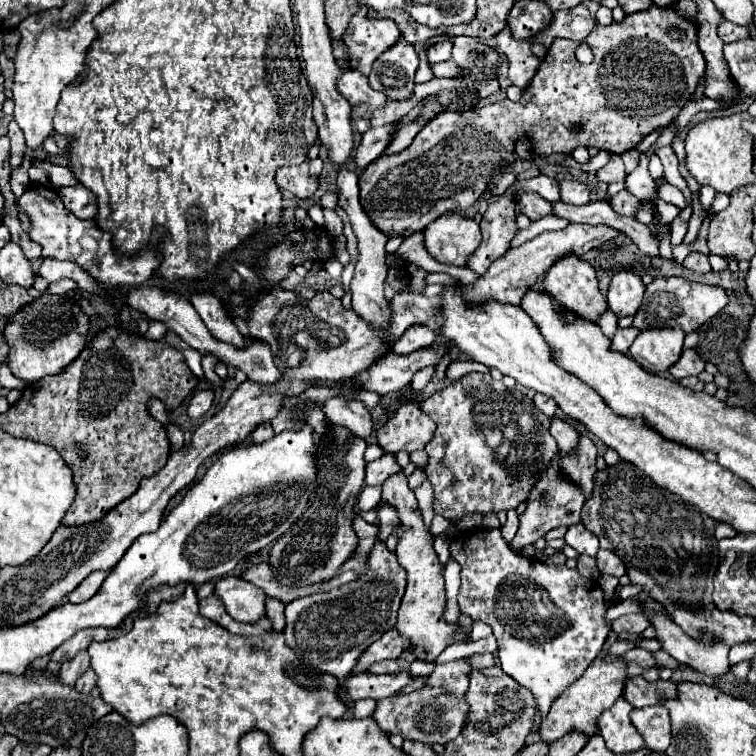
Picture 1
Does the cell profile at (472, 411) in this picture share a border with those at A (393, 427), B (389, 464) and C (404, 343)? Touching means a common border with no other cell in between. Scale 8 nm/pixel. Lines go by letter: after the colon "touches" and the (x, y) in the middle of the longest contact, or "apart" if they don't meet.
A: touches (432, 421)
B: apart
C: apart

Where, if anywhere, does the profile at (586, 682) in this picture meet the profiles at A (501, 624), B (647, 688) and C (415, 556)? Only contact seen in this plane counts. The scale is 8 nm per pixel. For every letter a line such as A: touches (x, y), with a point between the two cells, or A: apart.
A: touches (569, 685)
B: touches (623, 686)
C: apart

